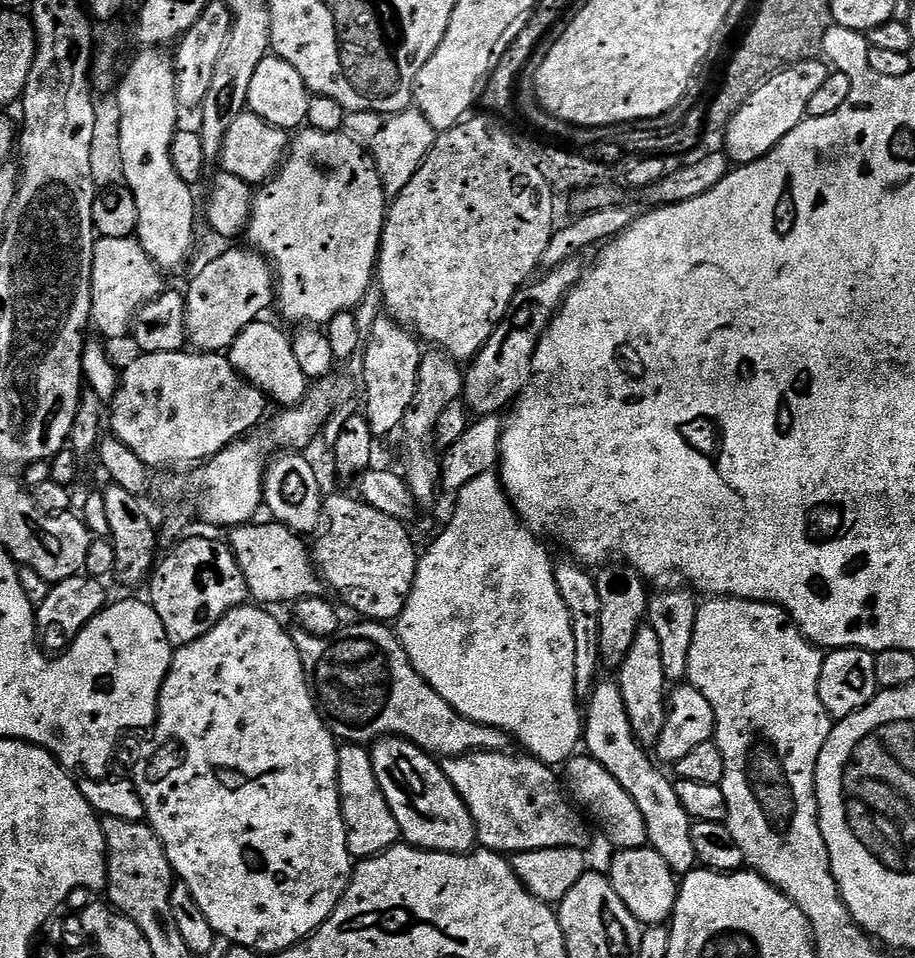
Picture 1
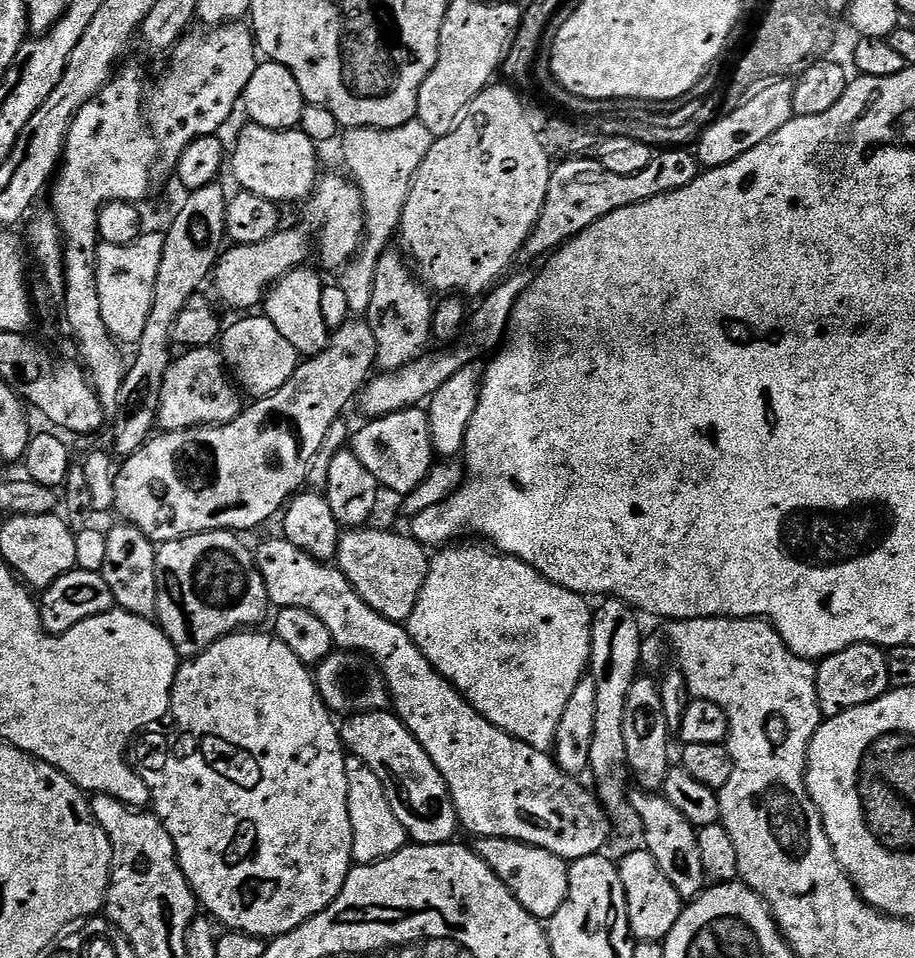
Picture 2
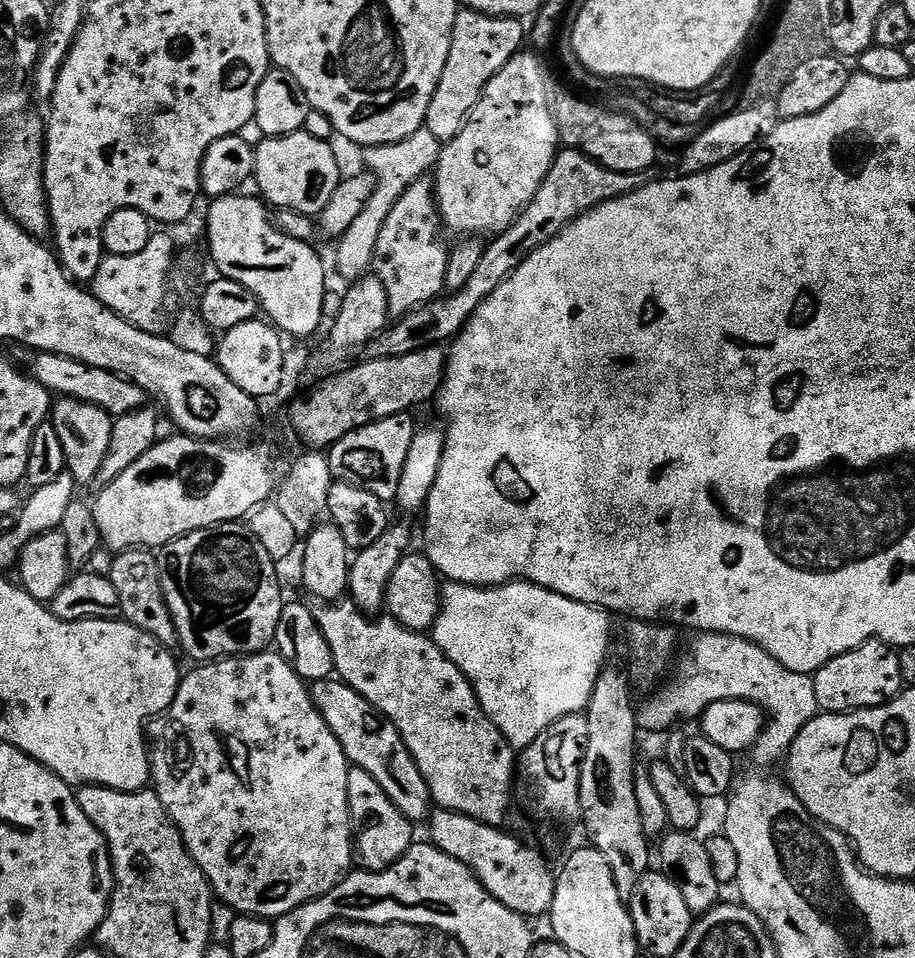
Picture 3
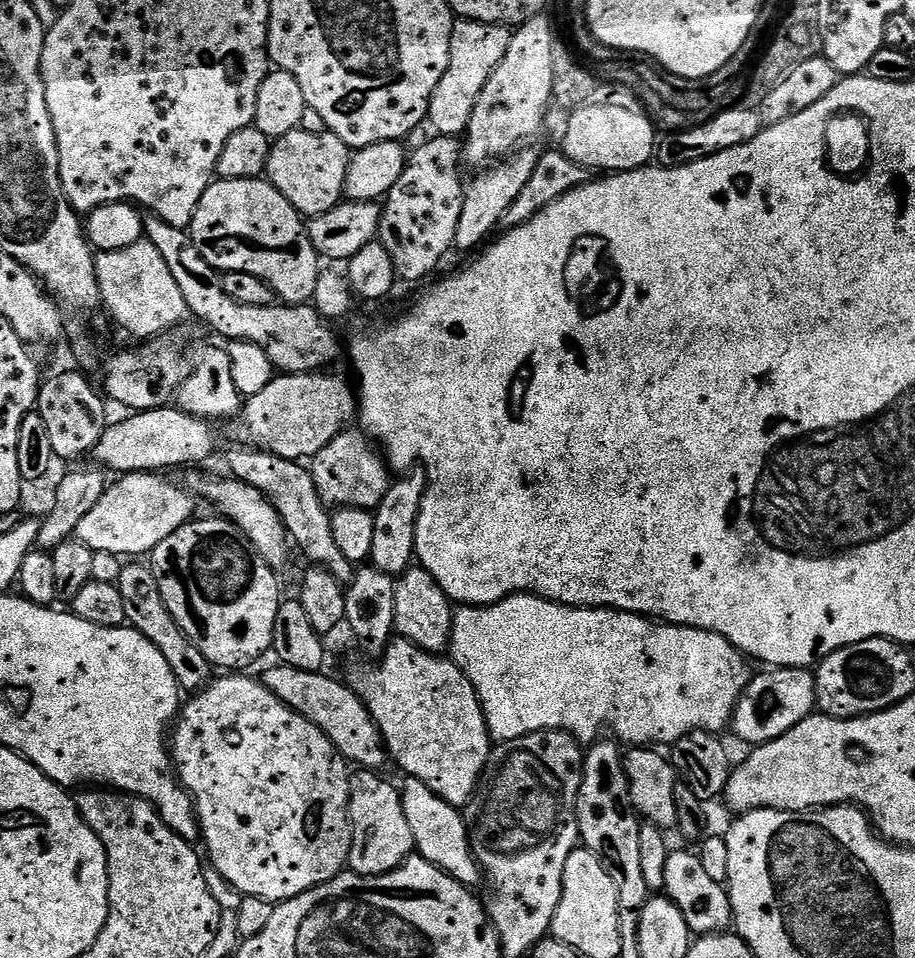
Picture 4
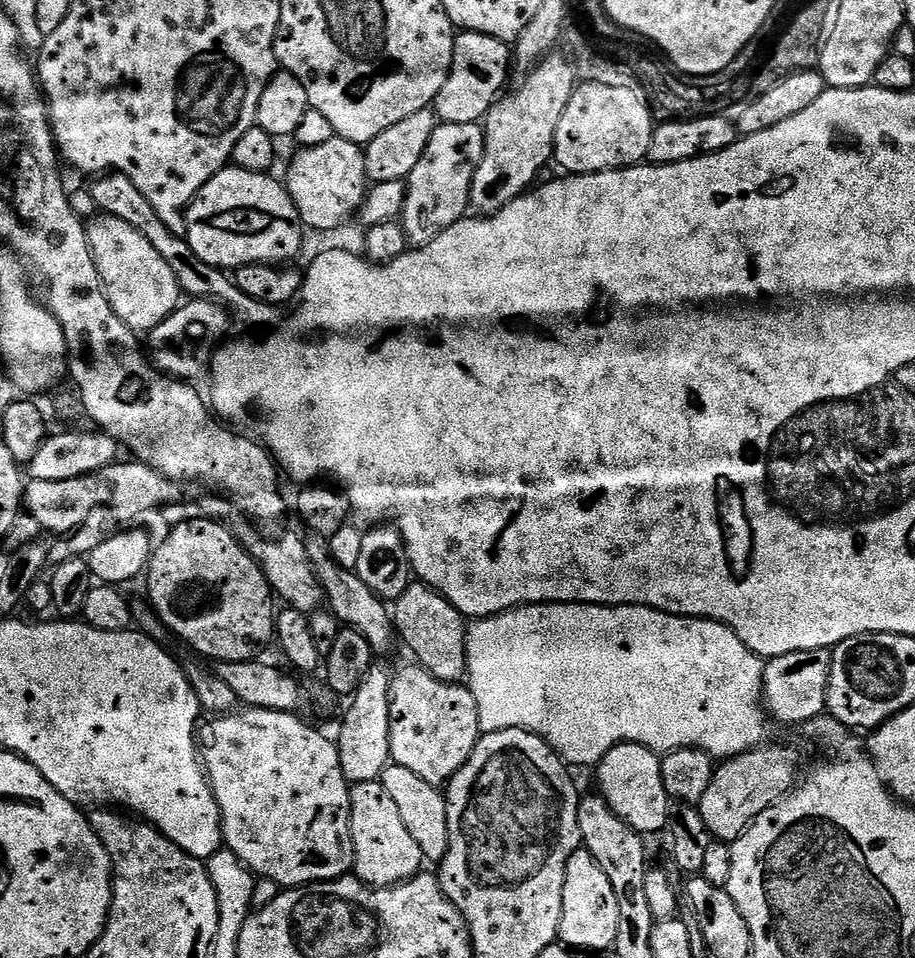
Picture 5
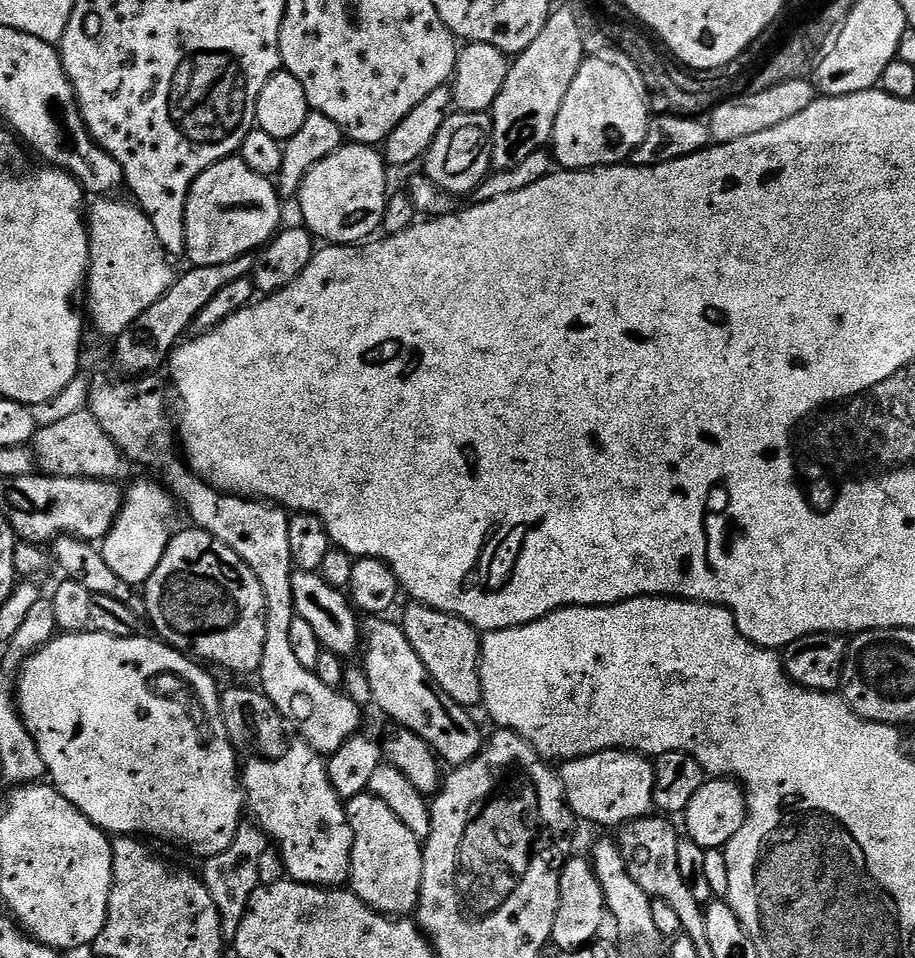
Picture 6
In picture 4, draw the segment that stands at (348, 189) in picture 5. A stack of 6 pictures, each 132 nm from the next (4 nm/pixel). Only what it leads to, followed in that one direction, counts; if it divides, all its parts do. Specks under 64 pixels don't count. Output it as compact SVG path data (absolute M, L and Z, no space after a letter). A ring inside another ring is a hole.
M297 130L275 137L268 159L267 179L281 192L301 216L311 218L326 214L334 205L345 199L344 183L350 159L350 149L342 138L327 130L306 132Z

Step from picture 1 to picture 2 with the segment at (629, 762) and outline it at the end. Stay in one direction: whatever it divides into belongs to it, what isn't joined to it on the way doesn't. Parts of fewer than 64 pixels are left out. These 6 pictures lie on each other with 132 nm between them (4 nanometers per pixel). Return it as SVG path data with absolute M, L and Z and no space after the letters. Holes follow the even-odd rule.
M643 790L631 793L632 808L640 816L640 828L644 832L643 847L658 862L658 870L670 878L670 886L678 890L681 901L691 902L704 891L706 877L702 870L702 854L698 854L697 829L683 816L663 794L649 794Z

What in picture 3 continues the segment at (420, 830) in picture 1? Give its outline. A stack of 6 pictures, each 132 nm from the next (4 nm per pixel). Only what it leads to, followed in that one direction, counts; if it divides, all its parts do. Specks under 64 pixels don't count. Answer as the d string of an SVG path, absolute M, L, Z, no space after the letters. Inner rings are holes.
M339 679L315 681L310 693L316 709L338 738L349 763L366 770L408 820L425 821L432 808L429 787L395 726L352 687Z

